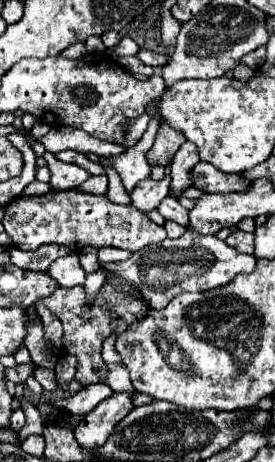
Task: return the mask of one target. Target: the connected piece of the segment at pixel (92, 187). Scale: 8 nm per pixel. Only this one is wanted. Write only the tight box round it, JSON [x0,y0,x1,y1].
[77,175,108,195]

